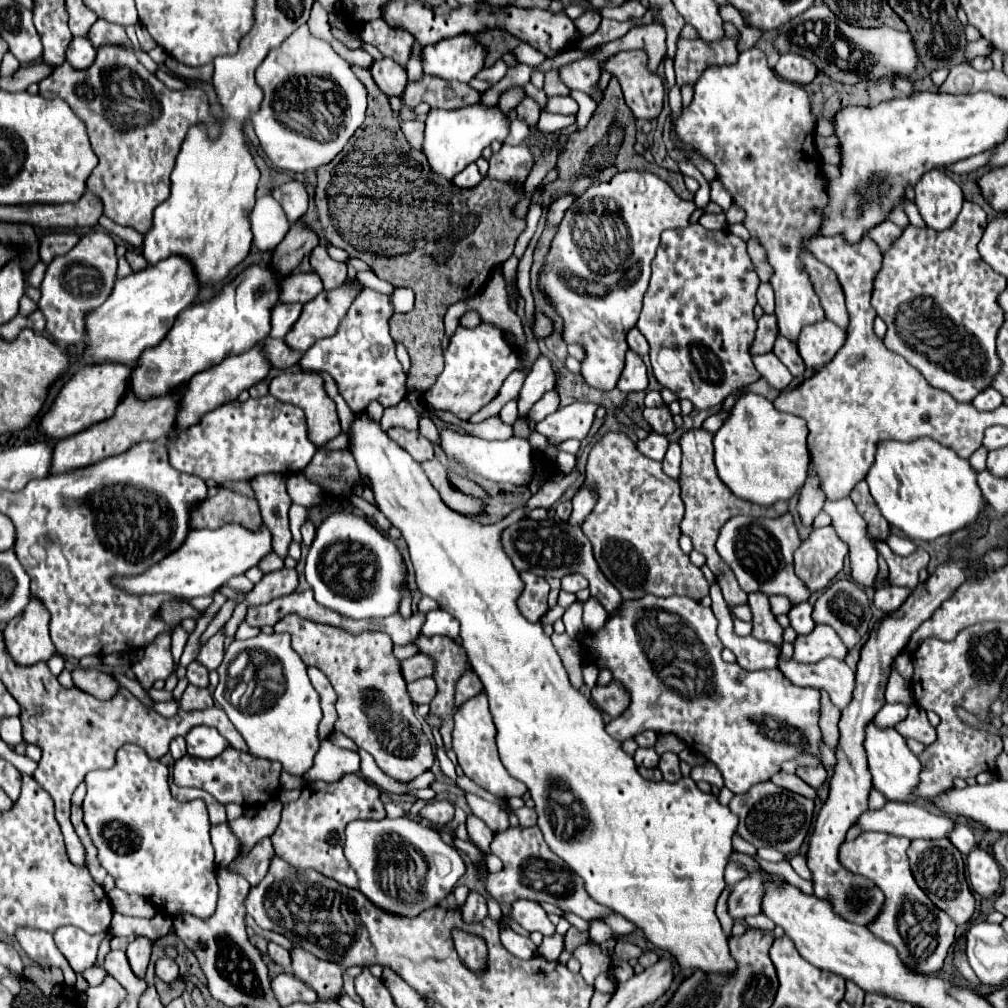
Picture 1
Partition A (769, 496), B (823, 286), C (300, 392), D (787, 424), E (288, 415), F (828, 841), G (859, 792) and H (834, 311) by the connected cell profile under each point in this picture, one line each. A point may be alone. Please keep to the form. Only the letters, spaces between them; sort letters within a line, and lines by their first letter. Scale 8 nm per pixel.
A D
B H
C
E
F G

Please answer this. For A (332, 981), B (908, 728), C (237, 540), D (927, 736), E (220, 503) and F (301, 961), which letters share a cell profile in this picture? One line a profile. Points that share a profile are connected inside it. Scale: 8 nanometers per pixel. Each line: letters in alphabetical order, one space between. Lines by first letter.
A F
B D
C
E

